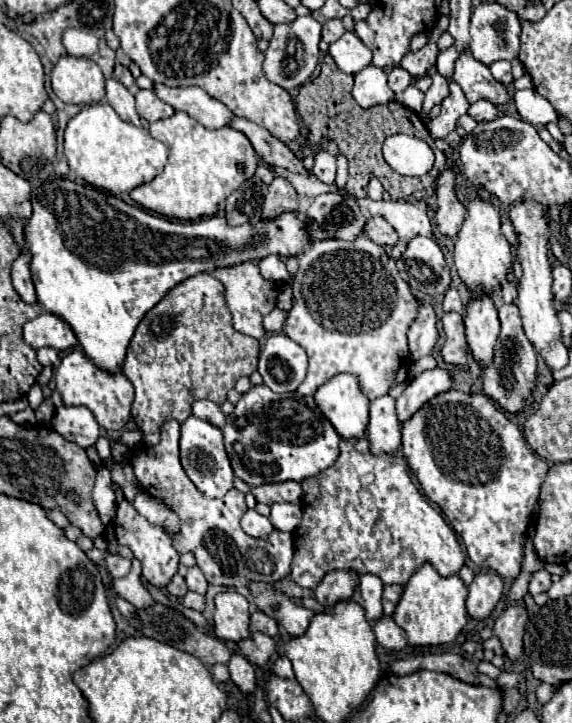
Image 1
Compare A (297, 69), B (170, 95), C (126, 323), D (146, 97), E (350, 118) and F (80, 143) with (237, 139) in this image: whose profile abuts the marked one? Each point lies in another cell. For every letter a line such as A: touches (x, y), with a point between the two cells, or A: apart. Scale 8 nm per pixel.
A: apart
B: touches (198, 121)
C: touches (174, 218)
D: touches (162, 118)
E: apart
F: touches (165, 163)

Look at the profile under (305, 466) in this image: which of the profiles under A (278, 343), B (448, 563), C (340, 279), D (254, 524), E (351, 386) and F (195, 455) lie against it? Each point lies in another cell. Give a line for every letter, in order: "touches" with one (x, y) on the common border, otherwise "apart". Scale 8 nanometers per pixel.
A: touches (276, 392)
B: touches (328, 466)
C: touches (304, 395)
D: apart
E: touches (326, 417)
F: touches (227, 453)

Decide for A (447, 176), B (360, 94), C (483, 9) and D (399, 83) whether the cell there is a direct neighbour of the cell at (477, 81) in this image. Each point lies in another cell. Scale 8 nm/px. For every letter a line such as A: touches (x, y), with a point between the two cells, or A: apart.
A: apart
B: apart
C: touches (477, 59)
D: apart

